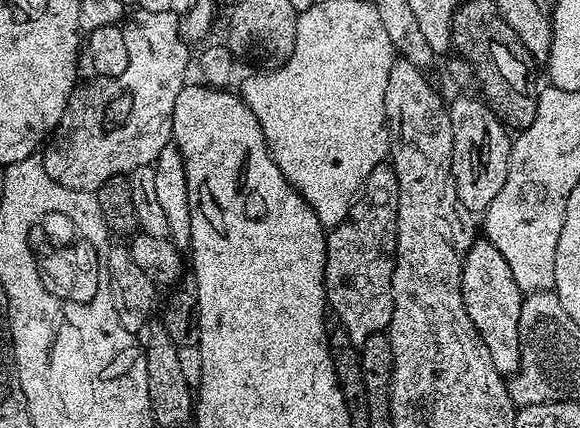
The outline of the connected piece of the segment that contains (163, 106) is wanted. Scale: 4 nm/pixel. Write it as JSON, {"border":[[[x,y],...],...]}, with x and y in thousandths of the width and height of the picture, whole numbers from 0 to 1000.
{"border":[[[245,70],[245,79],[224,79],[224,98],[231,98],[231,107],[224,107],[224,117],[231,117],[231,154],[224,154],[224,164],[214,159],[214,168],[200,185],[162,178],[157,180],[159,187],[150,201],[141,201],[143,196],[129,199],[128,213],[117,224],[117,243],[110,252],[107,278],[100,285],[100,297],[90,306],[90,320],[83,332],[86,350],[74,348],[69,360],[83,411],[90,411],[90,421],[97,421],[97,430],[110,430],[110,439],[119,444],[167,449],[172,430],[179,430],[179,421],[193,421],[193,411],[202,407],[222,409],[226,397],[264,383],[276,364],[276,346],[295,339],[297,278],[300,276],[300,245],[303,243],[300,210],[293,210],[293,201],[286,201],[286,210],[279,210],[279,220],[266,220],[266,210],[238,210],[238,201],[266,201],[266,173],[286,173],[286,192],[293,192],[293,182],[300,182],[300,154],[314,154],[312,145],[302,143],[302,112],[297,105],[300,96],[300,79],[252,79],[252,70]]]}

